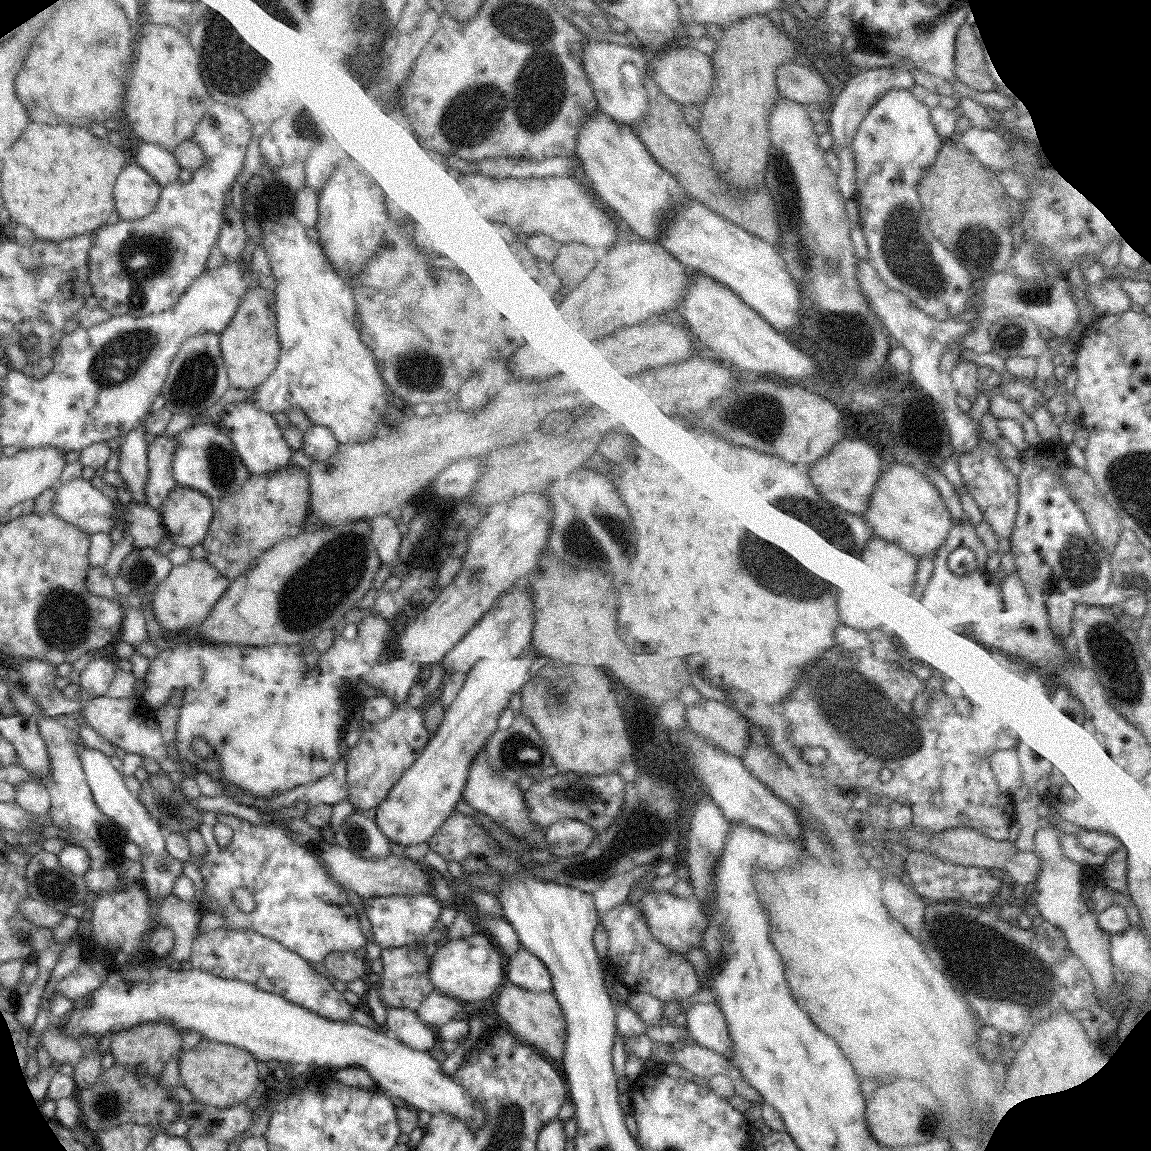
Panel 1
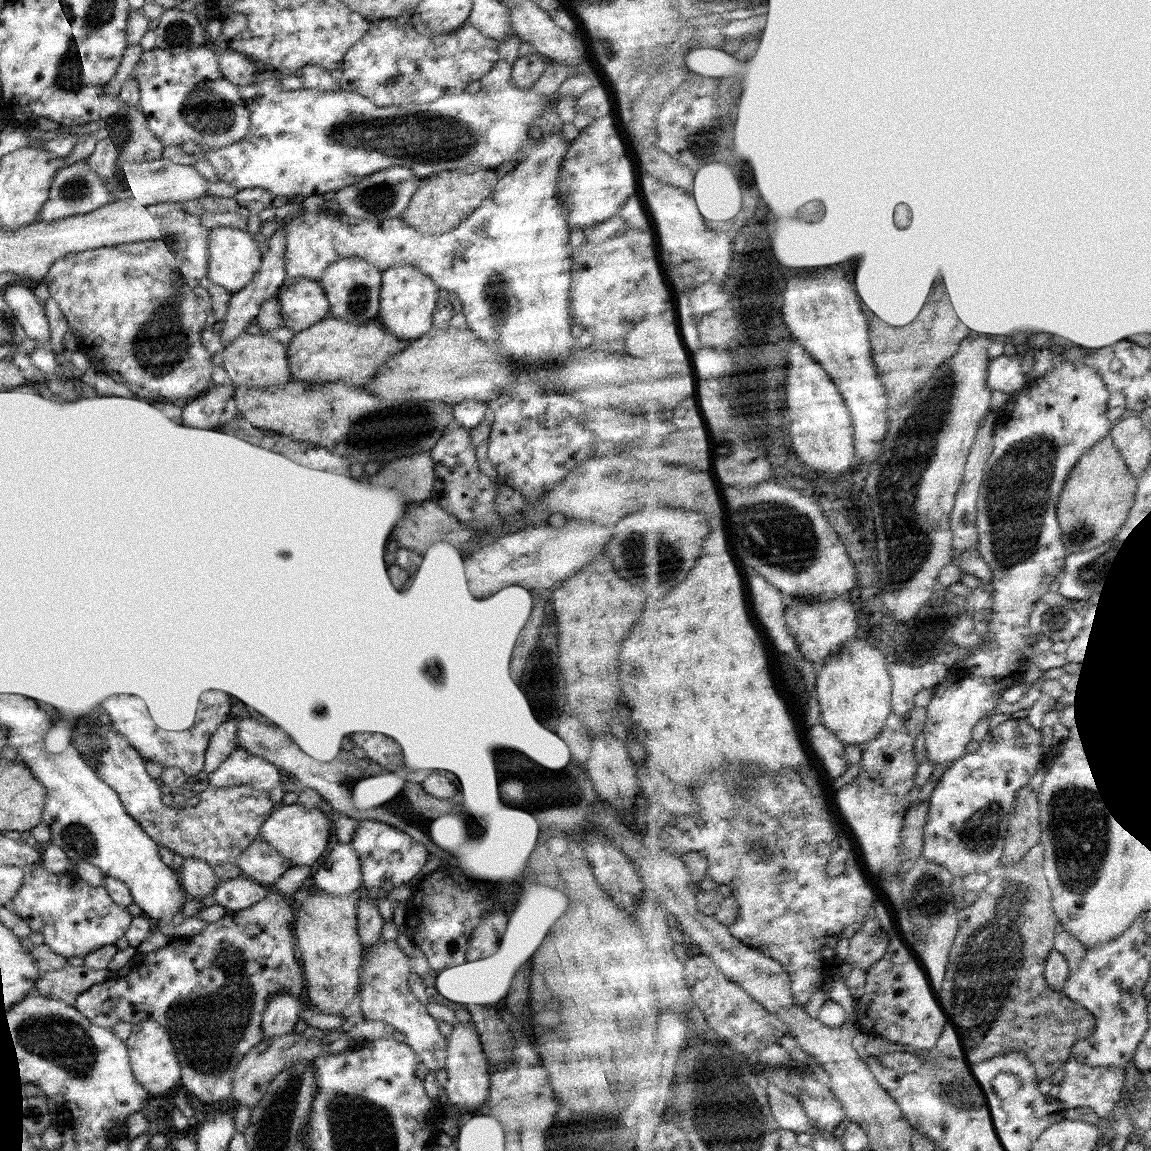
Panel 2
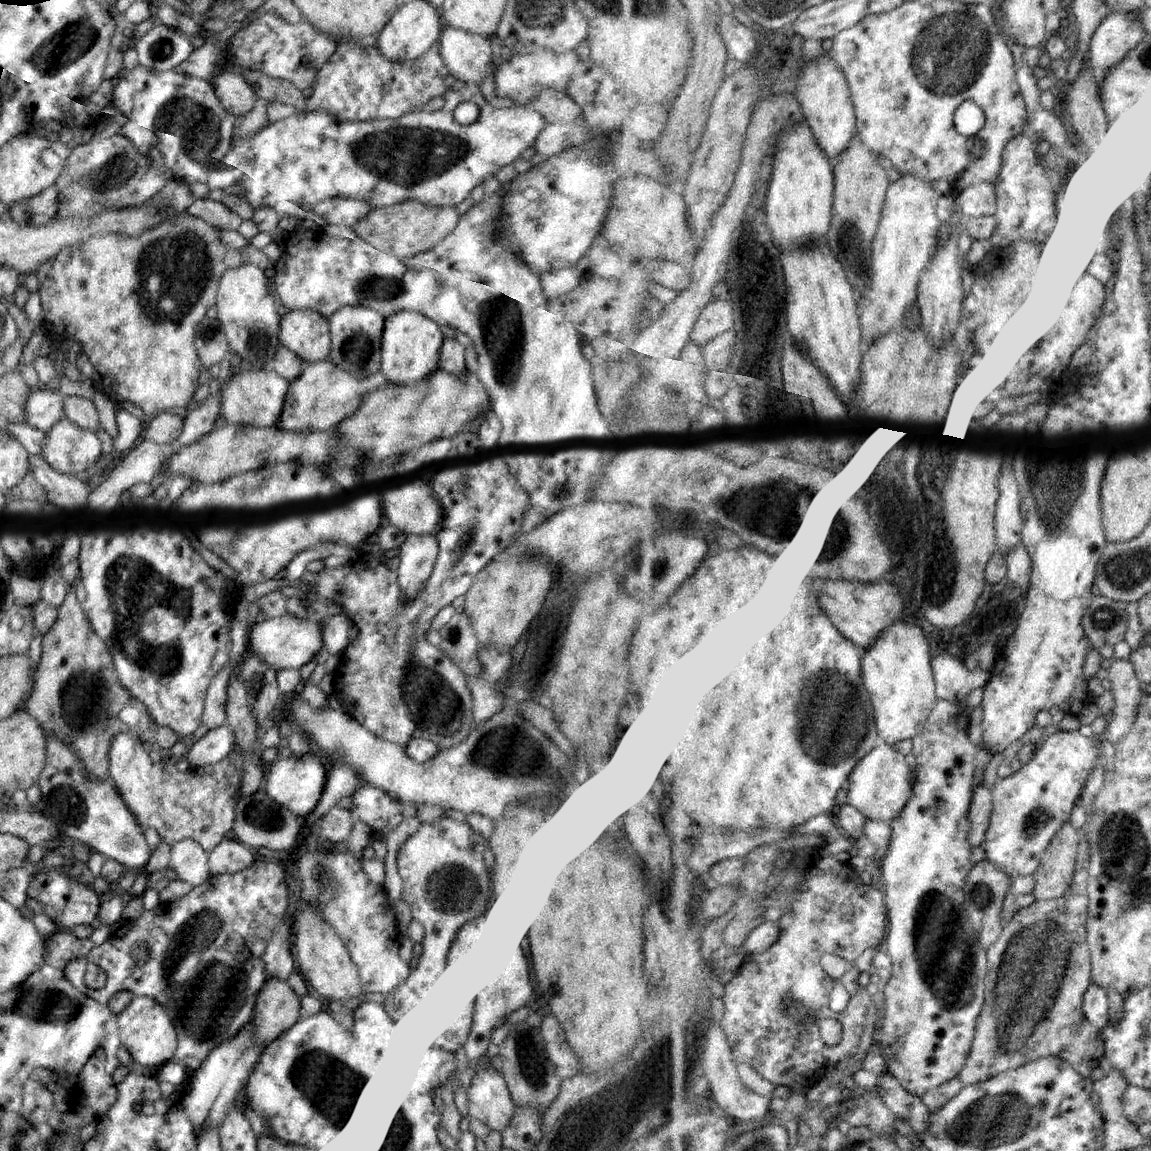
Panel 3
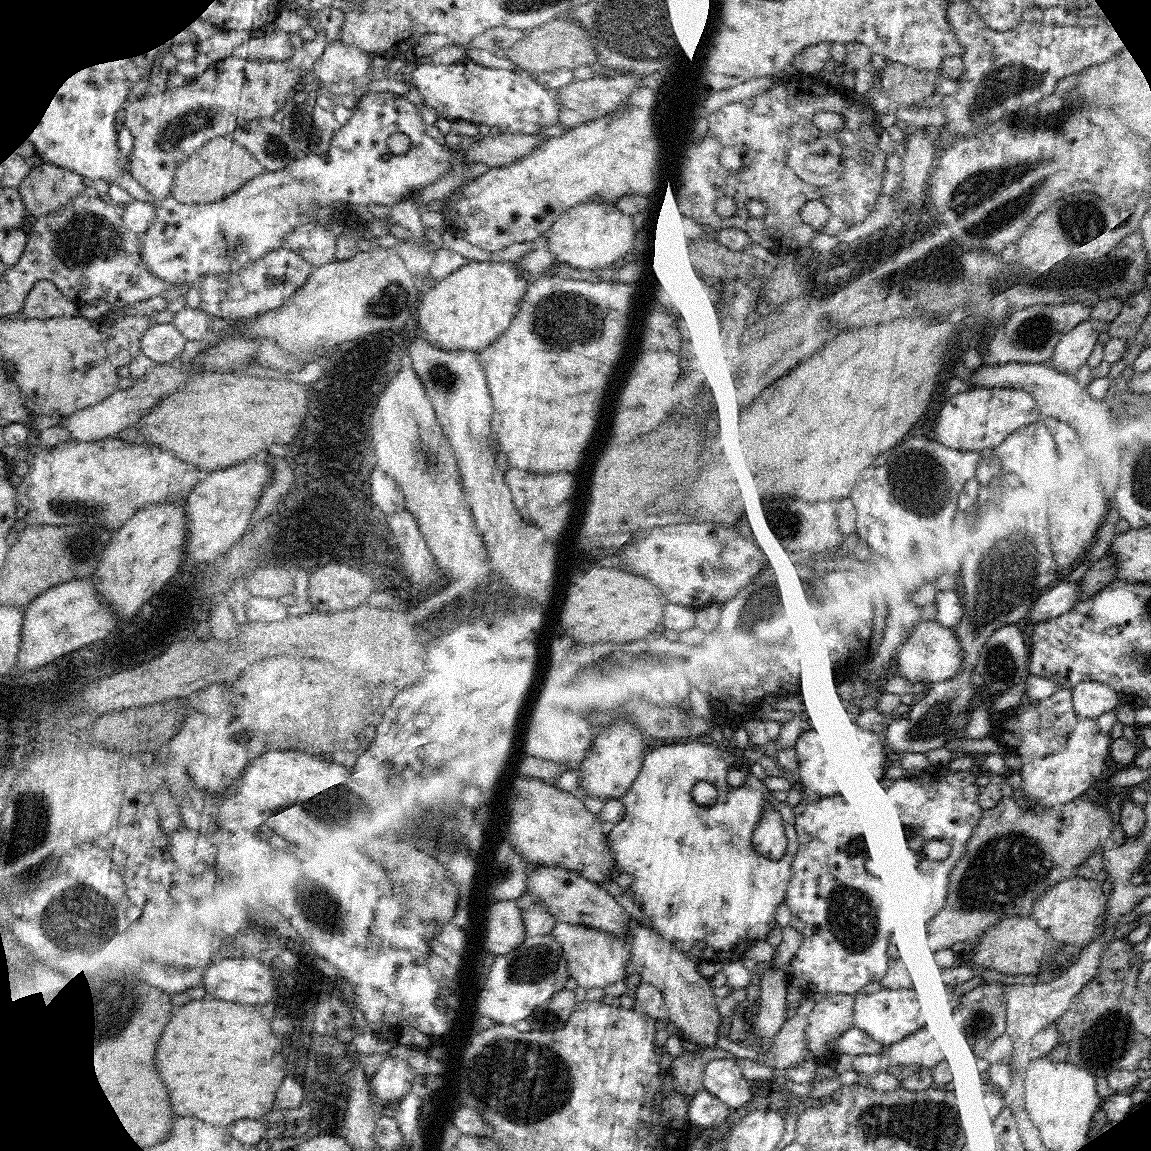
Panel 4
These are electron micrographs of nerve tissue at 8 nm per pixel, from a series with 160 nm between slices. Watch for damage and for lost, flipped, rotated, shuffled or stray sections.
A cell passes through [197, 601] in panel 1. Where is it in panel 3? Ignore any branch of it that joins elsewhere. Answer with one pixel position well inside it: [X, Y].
[256, 399]

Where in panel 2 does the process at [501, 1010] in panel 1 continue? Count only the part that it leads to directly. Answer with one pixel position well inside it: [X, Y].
[325, 931]

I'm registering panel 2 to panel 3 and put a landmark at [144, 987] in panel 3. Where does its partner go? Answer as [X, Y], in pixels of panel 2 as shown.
[157, 1016]

